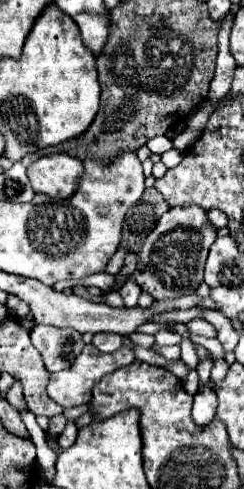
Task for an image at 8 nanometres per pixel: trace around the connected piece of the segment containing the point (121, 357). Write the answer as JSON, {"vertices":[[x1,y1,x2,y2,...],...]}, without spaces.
{"vertices":[[85,345,85,349,81,351,81,355,75,359,75,363,67,369,67,371,57,371,57,373,51,373,51,379,47,383,47,395,57,401,63,409,69,409,69,407,77,407,77,405,83,405,83,403,89,403,91,401,91,391,93,387,107,375,107,373,113,373,117,371,119,367,125,367,129,363,135,361,135,355,131,349,127,347,121,347,117,349,115,353,101,353,95,345]]}

